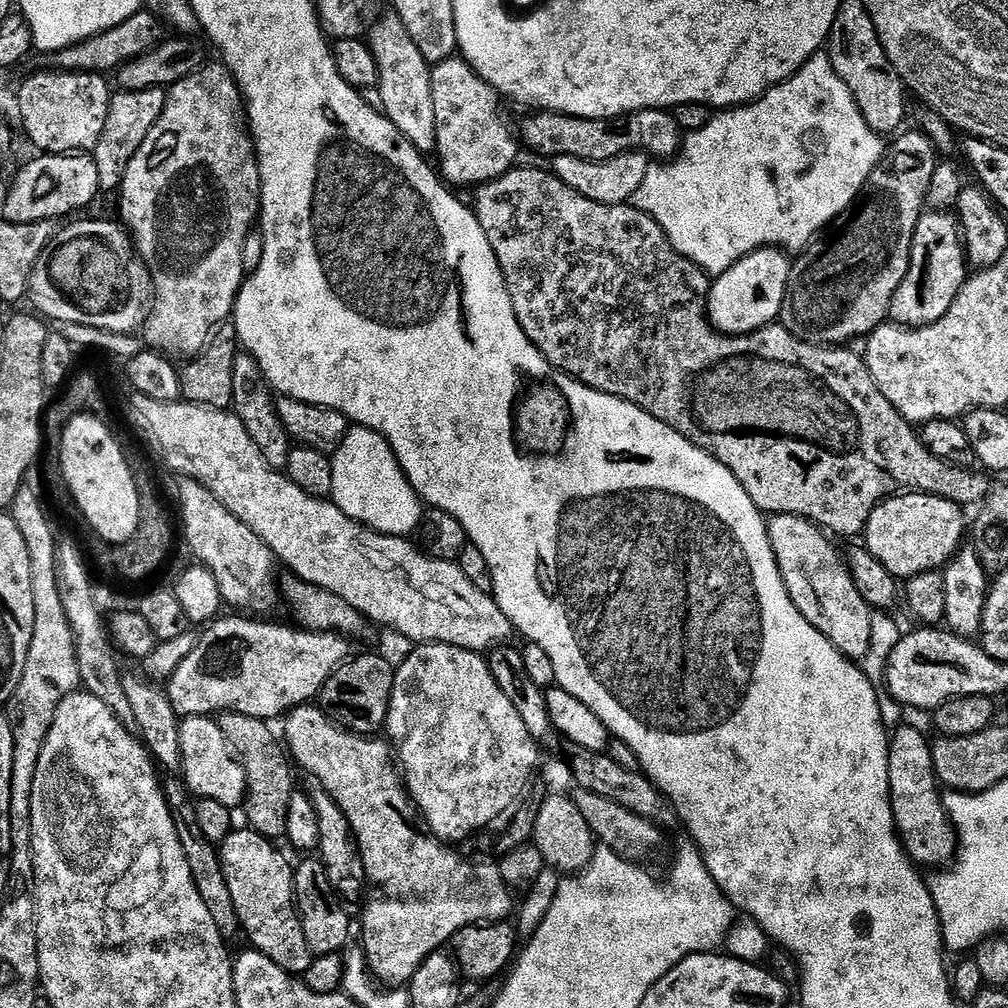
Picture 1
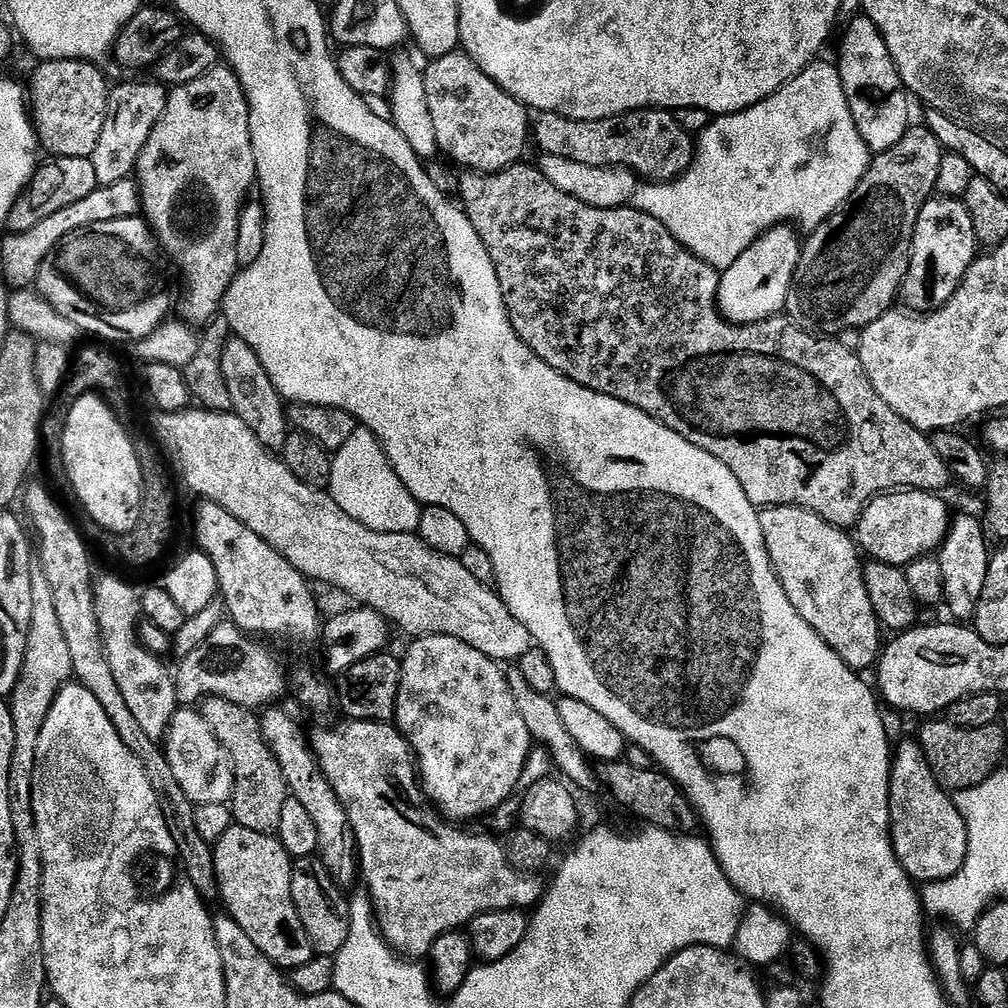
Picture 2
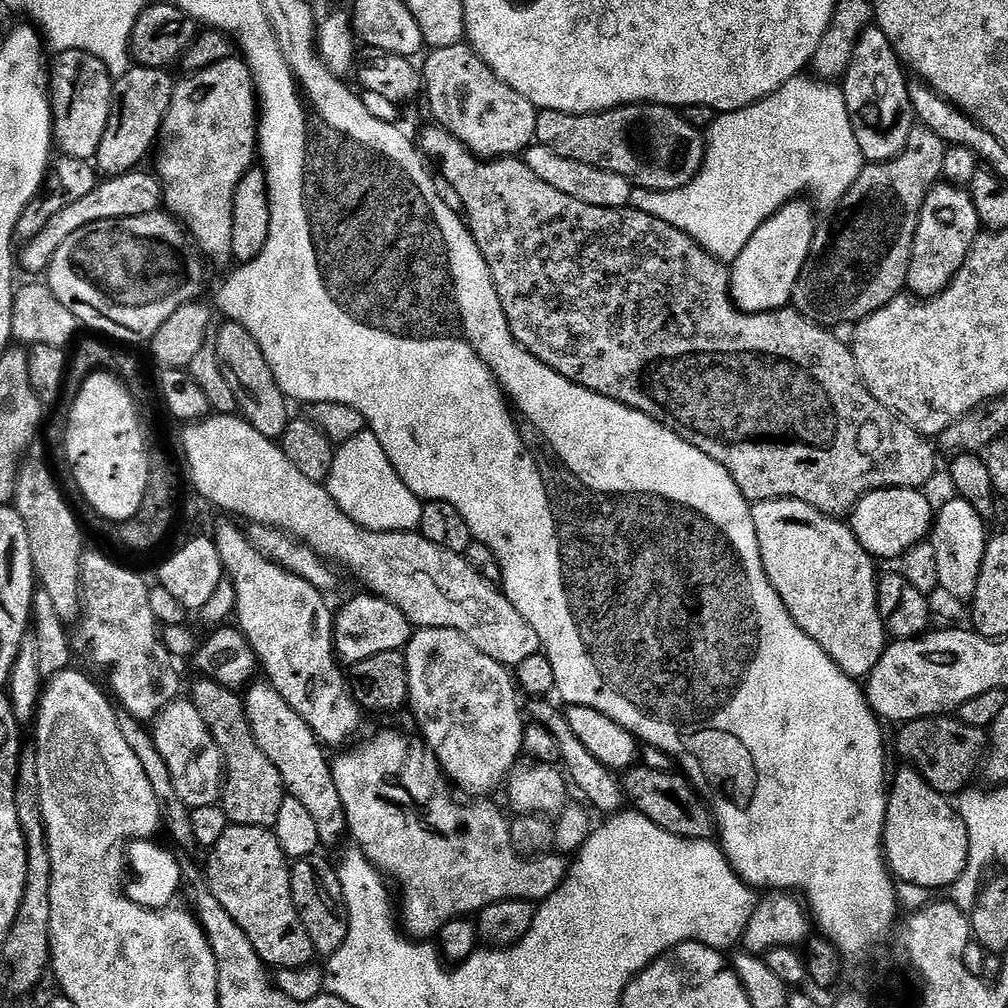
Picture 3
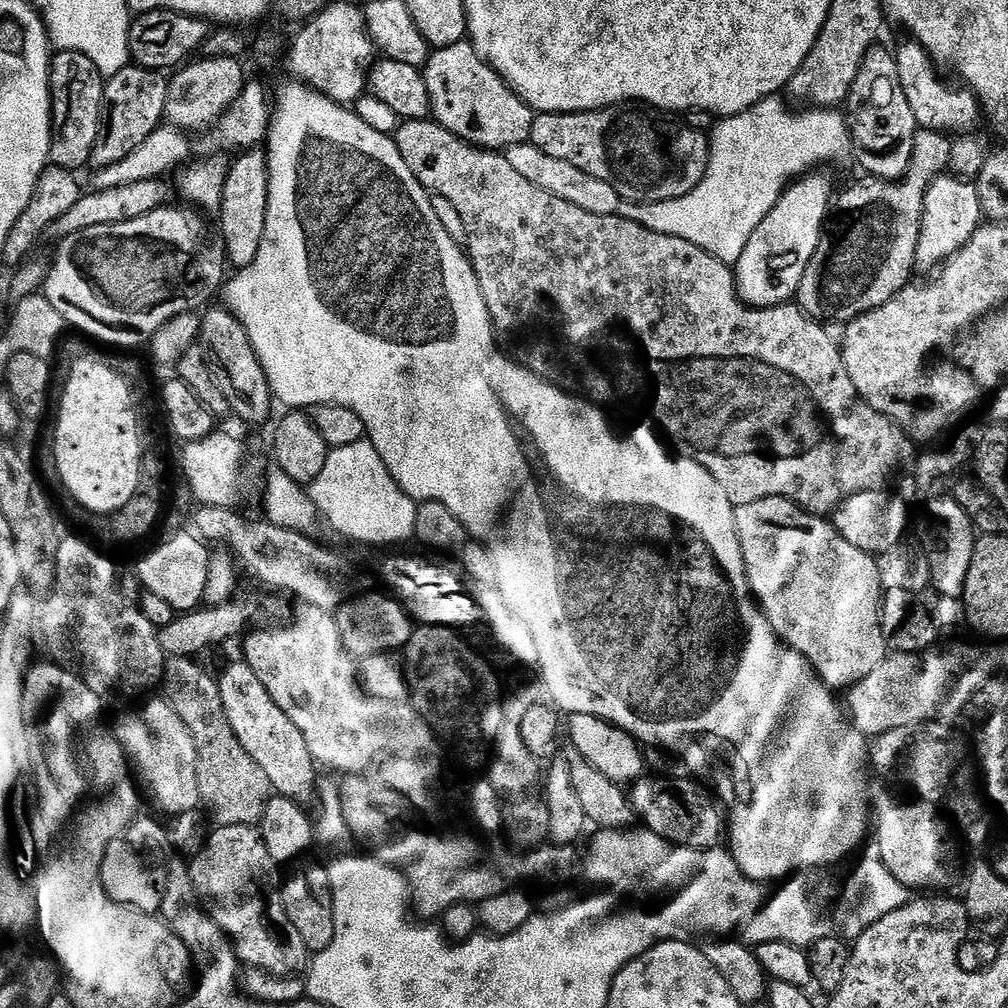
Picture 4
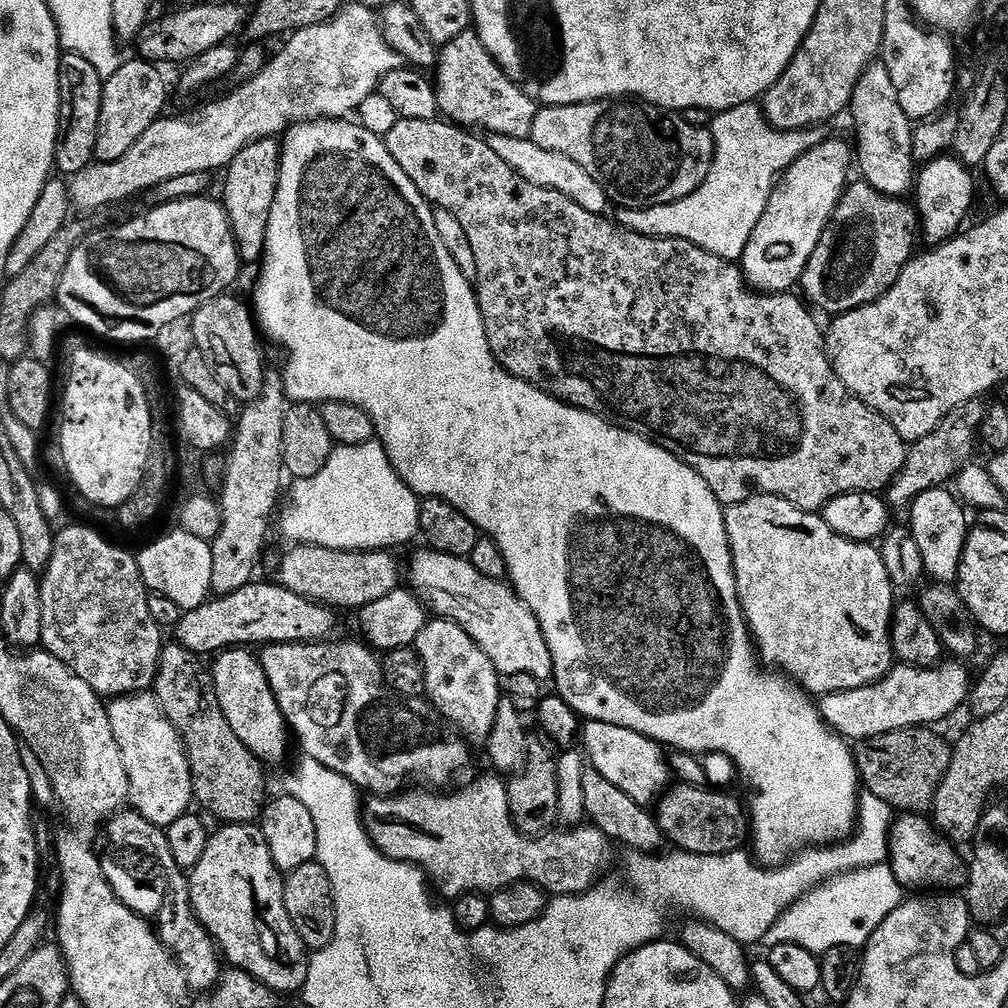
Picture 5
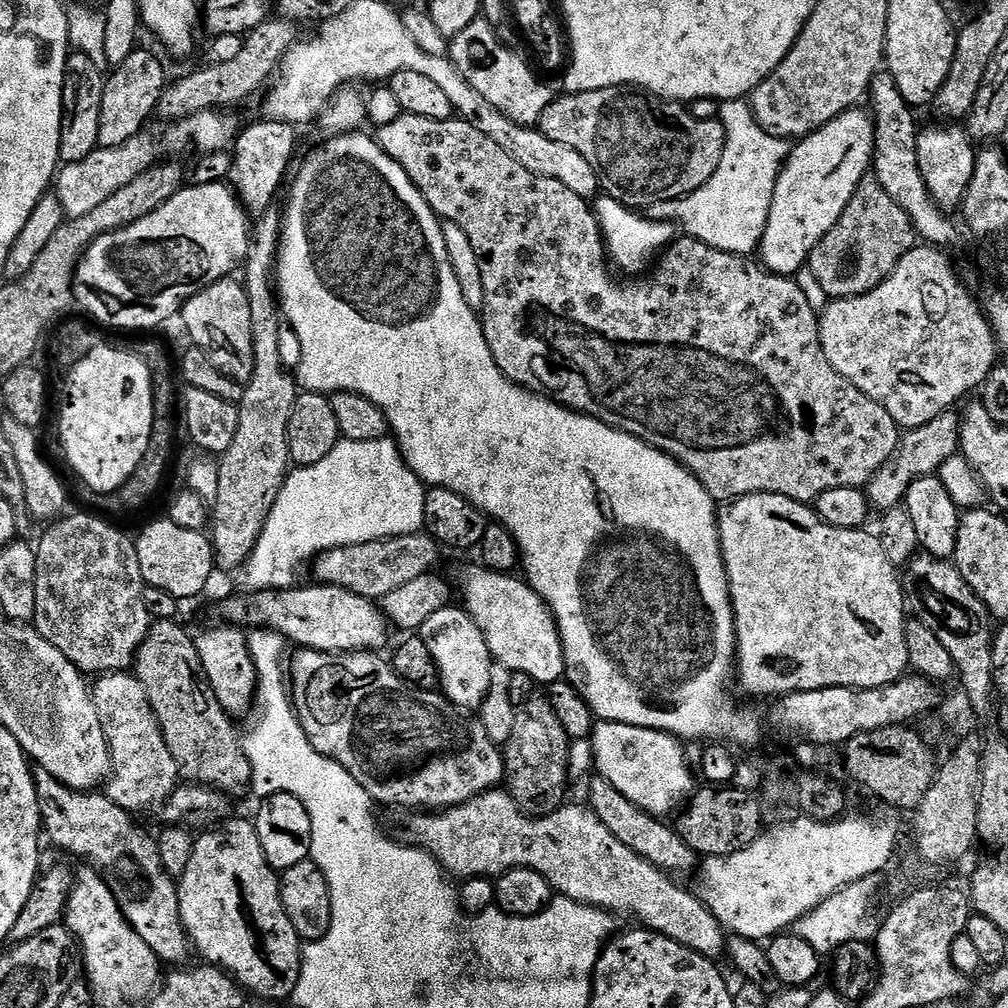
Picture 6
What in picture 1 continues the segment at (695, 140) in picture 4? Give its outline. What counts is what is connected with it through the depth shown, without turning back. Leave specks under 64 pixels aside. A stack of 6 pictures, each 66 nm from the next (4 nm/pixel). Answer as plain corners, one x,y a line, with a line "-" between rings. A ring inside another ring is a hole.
643,108
627,117
625,128
616,132
611,120
583,120
580,116
565,116
562,112
537,111
524,124
522,140
547,158
580,156
584,160
609,160
622,152
643,150
652,158
671,158
680,151
682,131
673,113
658,108

